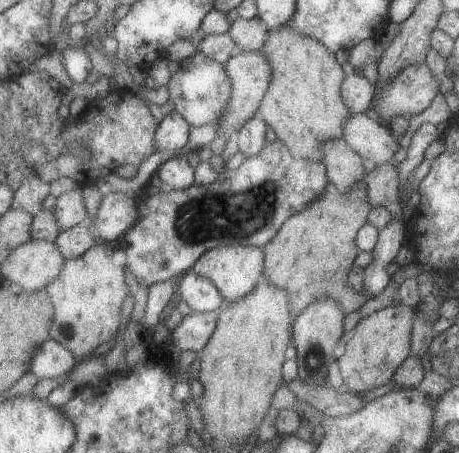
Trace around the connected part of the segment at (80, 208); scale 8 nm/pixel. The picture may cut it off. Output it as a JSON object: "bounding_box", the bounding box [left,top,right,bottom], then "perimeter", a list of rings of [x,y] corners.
{"bounding_box":[54,189,88,230],"perimeter":[[[82,189],[72,190],[59,196],[54,210],[60,220],[63,230],[70,230],[82,224],[88,223],[88,208]]]}

